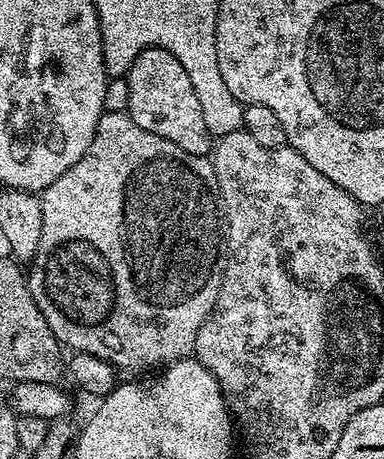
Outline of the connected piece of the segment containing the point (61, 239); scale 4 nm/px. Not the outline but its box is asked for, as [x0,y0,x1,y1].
[27,110,224,371]

